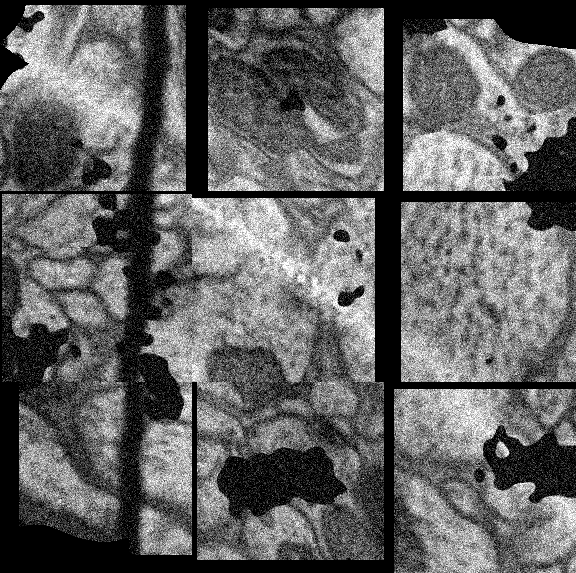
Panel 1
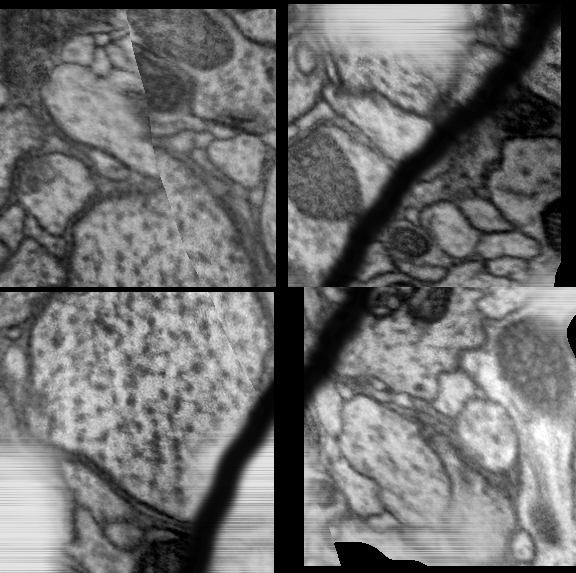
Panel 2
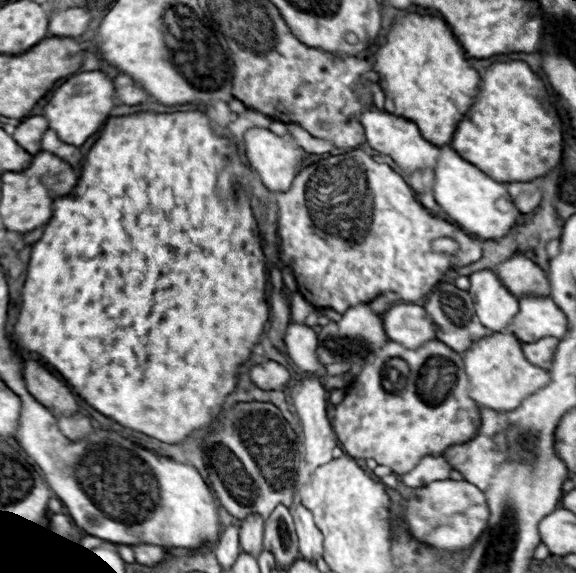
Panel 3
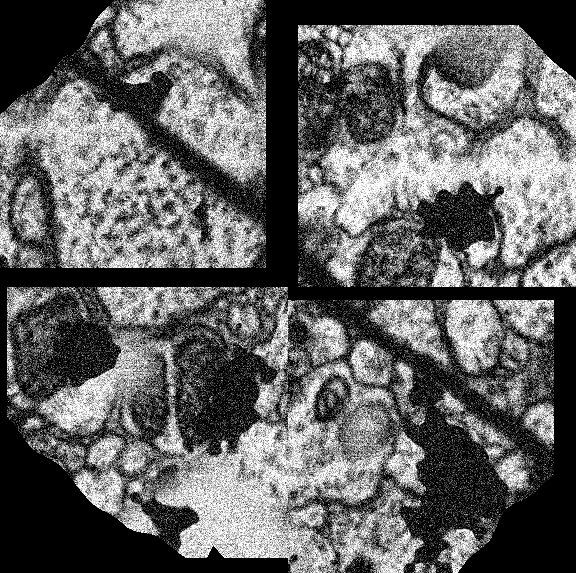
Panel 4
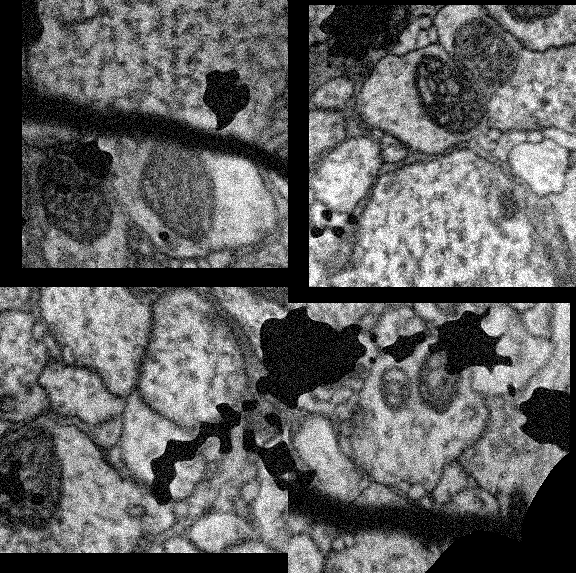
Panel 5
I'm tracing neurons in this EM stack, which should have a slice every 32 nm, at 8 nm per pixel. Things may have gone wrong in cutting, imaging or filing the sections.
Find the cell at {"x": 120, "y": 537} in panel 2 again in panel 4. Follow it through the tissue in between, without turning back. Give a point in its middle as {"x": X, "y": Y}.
{"x": 31, "y": 261}

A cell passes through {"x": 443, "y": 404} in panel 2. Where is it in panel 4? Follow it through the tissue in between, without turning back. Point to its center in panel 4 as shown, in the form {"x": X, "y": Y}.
{"x": 315, "y": 514}

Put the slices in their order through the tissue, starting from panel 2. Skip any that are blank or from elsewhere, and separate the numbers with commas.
2, 1, 3, 5, 4

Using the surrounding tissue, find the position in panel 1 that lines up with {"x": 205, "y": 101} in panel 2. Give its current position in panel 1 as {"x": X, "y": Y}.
{"x": 350, "y": 469}

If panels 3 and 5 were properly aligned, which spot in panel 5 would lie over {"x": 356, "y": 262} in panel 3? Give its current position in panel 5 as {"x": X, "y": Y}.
{"x": 43, "y": 540}

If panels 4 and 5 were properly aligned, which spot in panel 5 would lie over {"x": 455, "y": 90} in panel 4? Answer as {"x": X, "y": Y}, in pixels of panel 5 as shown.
{"x": 545, "y": 23}

